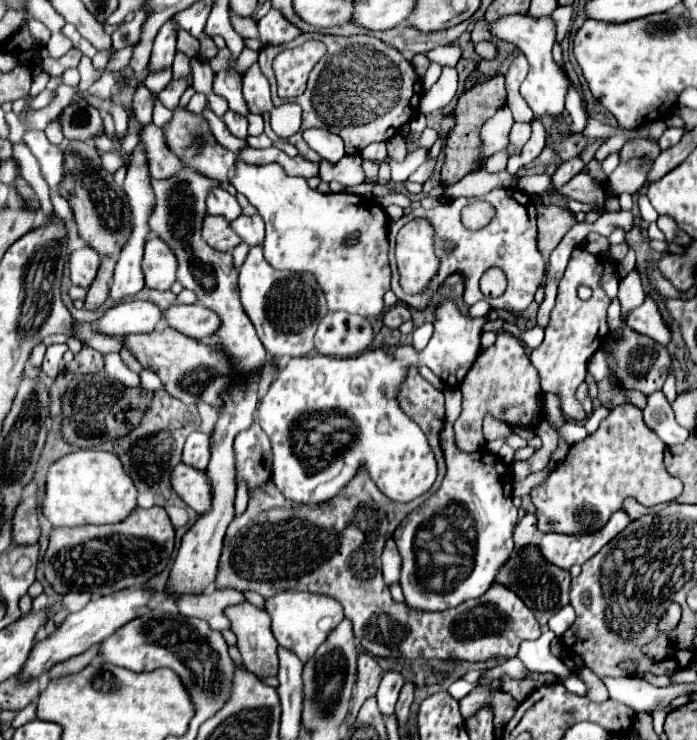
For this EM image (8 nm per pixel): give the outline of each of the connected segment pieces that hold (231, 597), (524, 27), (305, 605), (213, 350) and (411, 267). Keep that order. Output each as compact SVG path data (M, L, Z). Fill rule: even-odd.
M216 589L212 594L184 596L184 600L178 600L178 608L182 616L206 620L212 630L230 630L230 620L226 618L224 609L245 600L244 595L237 590Z
M508 14L508 16L500 16L498 20L490 22L488 30L498 40L512 42L520 52L526 54L526 58L530 62L530 72L528 72L528 78L520 86L520 94L528 102L528 106L534 110L534 114L562 116L564 114L564 96L568 90L568 78L552 60L552 46L556 40L554 20L550 16L532 18L530 14Z
M280 592L272 598L266 598L266 612L272 618L272 634L276 642L290 652L294 652L304 664L308 658L314 656L316 648L328 638L328 634L340 624L344 618L344 610L340 608L338 600L332 600L330 596L318 596L310 592Z
M168 326L152 330L148 334L124 336L122 342L124 342L124 348L128 348L144 368L154 370L160 376L166 392L182 400L184 404L206 402L218 408L222 404L220 392L228 388L228 384L232 384L228 358L224 352L220 352L220 348L216 348L216 344L198 342Z
M412 220L397 235L395 257L404 292L422 292L438 270L434 232L428 220Z

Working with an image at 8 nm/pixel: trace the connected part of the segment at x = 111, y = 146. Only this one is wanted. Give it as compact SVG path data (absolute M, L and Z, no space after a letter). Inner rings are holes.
M96 136L94 144L96 144L96 148L98 148L100 152L110 152L110 150L118 150L118 148L120 148L118 140L112 140L112 138L108 138L108 136Z

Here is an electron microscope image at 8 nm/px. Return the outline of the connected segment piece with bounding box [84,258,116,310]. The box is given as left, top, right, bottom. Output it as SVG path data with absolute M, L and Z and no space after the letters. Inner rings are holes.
M102 258L98 276L94 278L92 286L88 288L88 294L86 294L86 300L84 300L88 310L94 310L94 308L102 306L102 304L108 300L108 292L110 292L110 280L112 280L114 264L116 264L114 258Z

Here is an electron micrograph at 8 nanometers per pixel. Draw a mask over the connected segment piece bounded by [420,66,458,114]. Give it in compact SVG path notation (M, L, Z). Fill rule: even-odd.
M442 66L442 76L438 78L438 82L430 90L424 92L424 96L420 100L420 112L428 114L428 112L444 108L454 98L456 86L458 86L458 72L456 72L456 68Z

